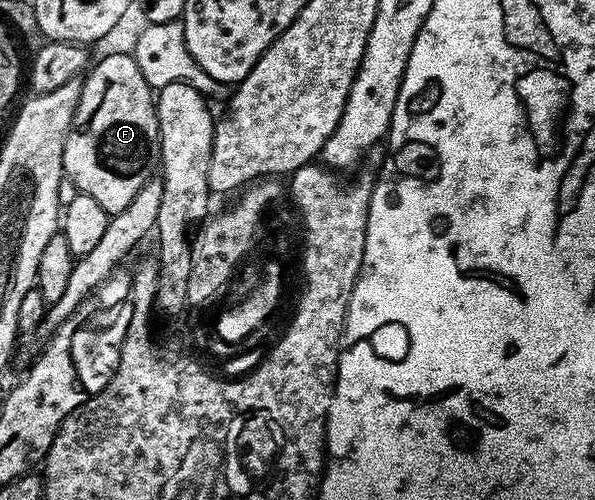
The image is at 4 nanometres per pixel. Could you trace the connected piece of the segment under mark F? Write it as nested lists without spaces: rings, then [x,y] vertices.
[[[133,54],[106,55],[93,67],[94,64],[89,68],[82,85],[80,105],[64,145],[62,169],[65,178],[71,179],[81,194],[92,197],[92,201],[97,201],[111,216],[125,209],[128,201],[136,197],[140,185],[144,185],[144,181],[155,174],[156,160],[160,155],[158,118],[154,112],[156,99],[152,88],[144,81],[144,73],[140,73]]]

